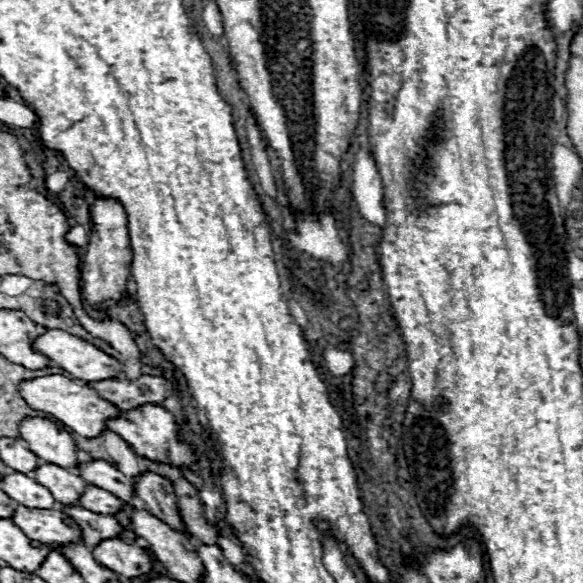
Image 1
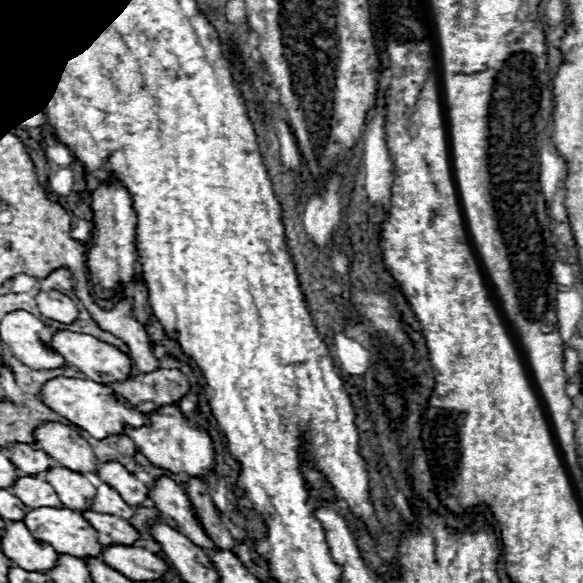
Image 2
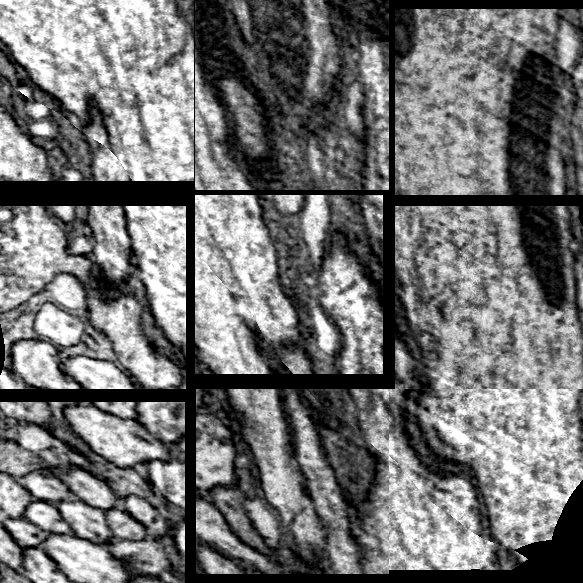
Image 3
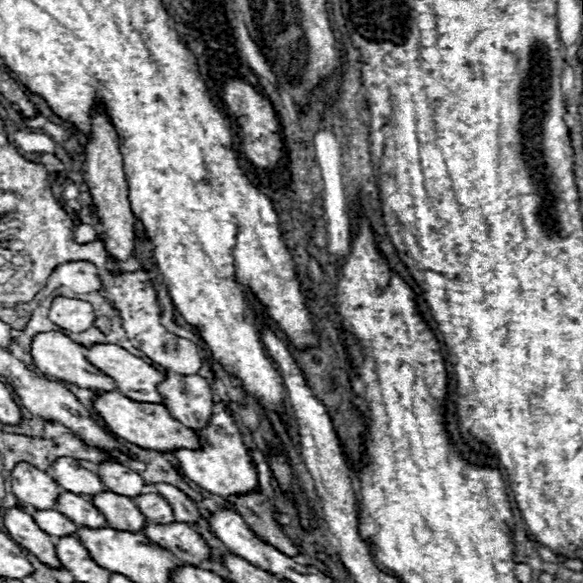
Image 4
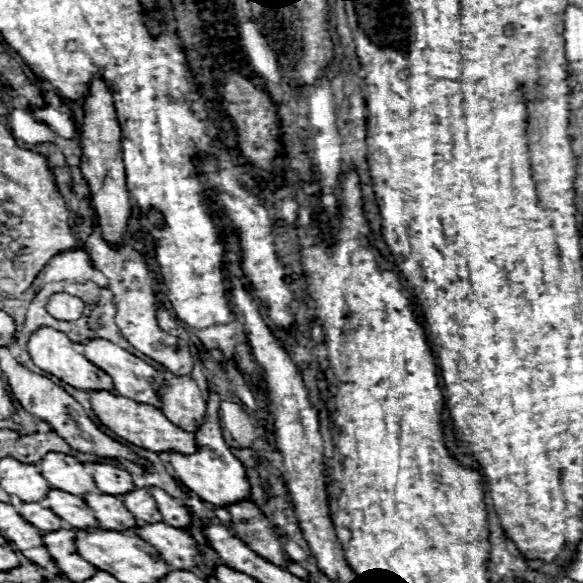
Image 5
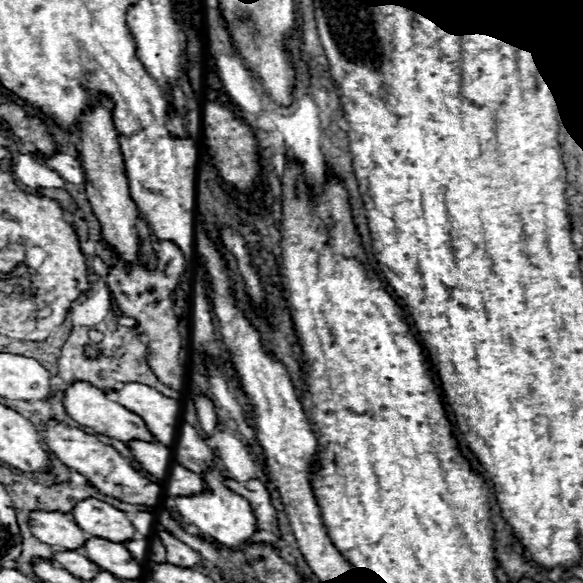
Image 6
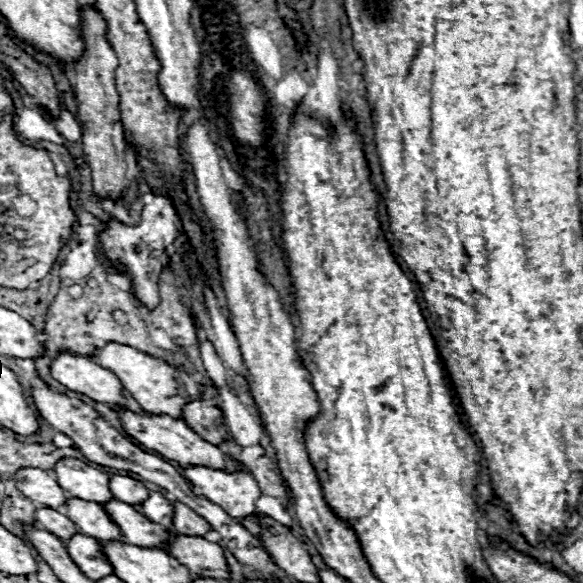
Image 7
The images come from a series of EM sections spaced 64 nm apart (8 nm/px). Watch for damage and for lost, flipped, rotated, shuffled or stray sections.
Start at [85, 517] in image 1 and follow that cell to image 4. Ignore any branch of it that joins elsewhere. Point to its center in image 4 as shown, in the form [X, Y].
[184, 542]

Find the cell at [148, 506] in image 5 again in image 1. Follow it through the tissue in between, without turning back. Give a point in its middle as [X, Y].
[102, 502]

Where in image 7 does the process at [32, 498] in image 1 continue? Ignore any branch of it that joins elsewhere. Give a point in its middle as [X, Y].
[91, 517]

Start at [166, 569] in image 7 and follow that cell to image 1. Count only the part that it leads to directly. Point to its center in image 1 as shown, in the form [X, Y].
[49, 525]

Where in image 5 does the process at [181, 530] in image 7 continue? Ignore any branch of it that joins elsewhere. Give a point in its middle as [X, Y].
[174, 515]

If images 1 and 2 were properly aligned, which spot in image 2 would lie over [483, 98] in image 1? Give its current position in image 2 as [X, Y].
[464, 104]

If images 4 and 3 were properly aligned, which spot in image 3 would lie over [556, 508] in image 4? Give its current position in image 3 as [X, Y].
[526, 505]

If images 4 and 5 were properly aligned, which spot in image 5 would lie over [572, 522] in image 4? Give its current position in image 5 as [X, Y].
[550, 541]

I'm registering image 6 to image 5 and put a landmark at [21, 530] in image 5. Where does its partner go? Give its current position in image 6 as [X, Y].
[49, 576]

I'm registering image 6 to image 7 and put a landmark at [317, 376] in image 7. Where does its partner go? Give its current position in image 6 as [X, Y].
[313, 405]

